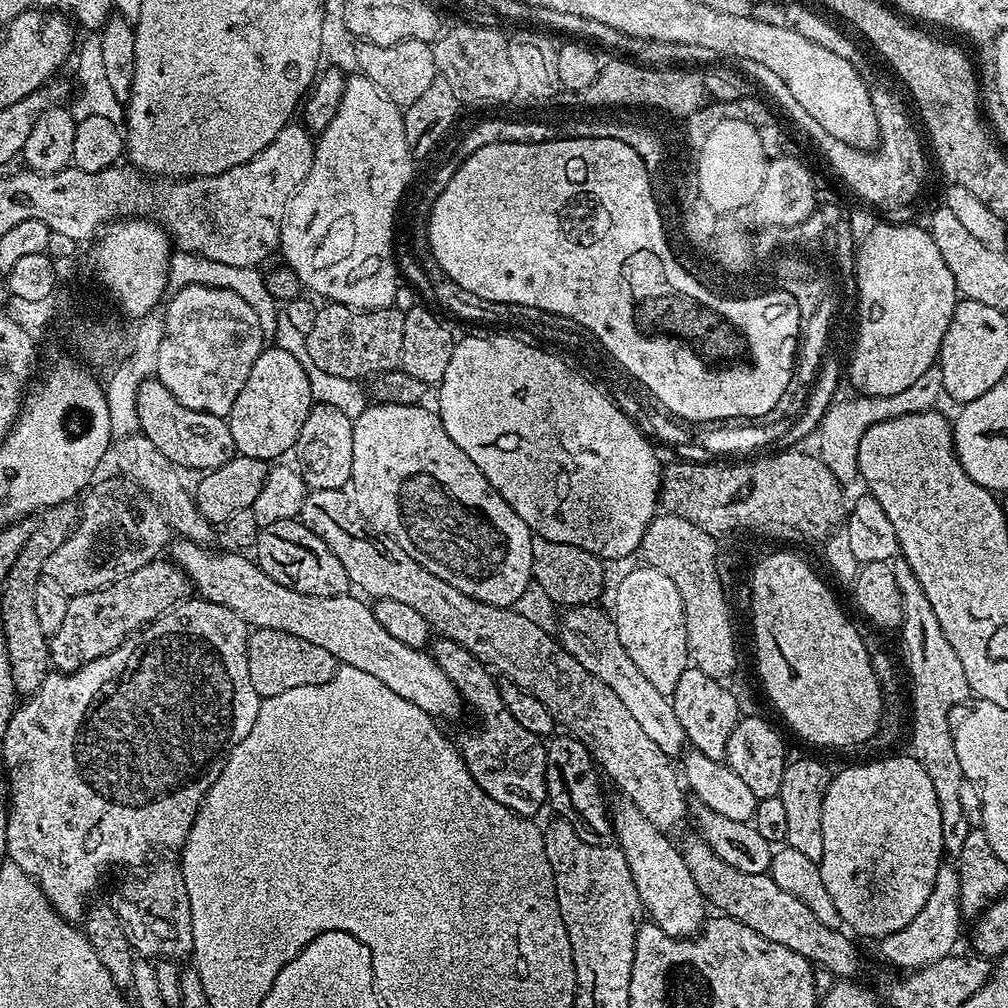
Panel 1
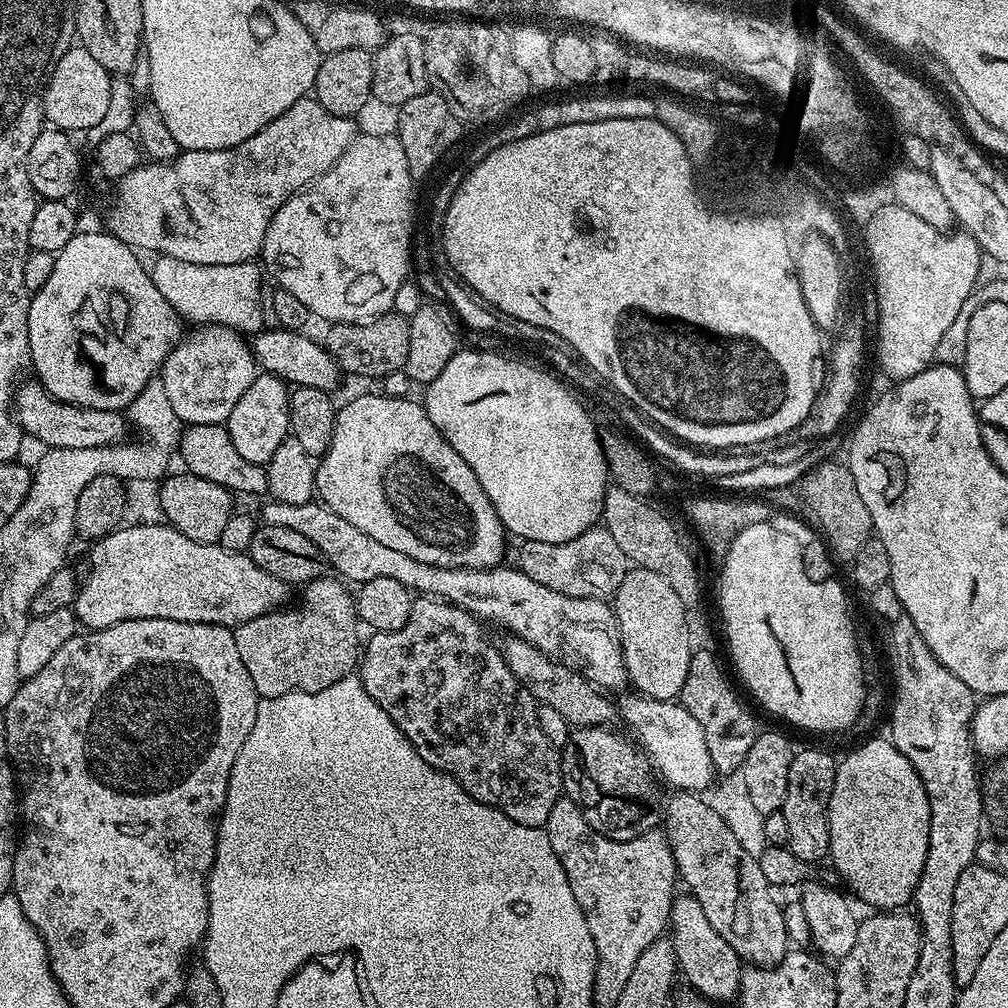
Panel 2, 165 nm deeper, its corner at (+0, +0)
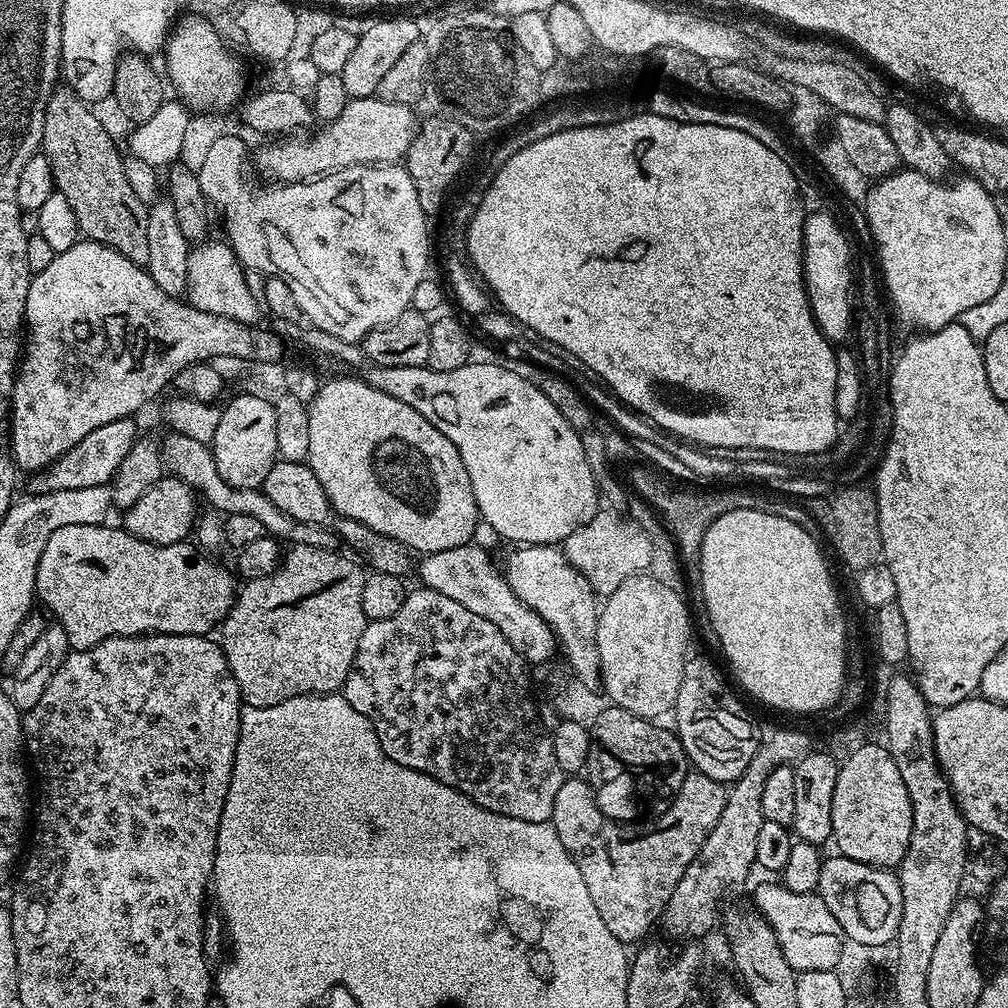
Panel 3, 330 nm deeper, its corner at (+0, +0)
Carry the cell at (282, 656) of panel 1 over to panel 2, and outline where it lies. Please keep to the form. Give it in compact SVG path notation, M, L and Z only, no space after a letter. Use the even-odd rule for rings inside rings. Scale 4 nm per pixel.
M321 578L313 580L310 588L311 591L328 592L328 600L308 600L301 606L297 612L288 612L289 610L277 610L275 612L267 612L258 618L254 618L245 624L237 624L234 629L234 642L238 646L238 655L242 657L242 666L246 666L246 674L250 674L250 682L254 682L254 690L257 697L269 700L270 698L278 698L282 694L290 694L291 692L317 692L318 690L326 690L326 686L334 686L334 682L338 682L342 678L353 675L357 671L358 661L362 656L362 636L356 633L358 629L358 617L356 615L356 602L351 591L347 592L343 588L345 585L339 579Z

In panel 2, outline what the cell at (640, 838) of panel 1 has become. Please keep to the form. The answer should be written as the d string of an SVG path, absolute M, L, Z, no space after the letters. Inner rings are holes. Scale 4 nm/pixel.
M690 894L677 895L672 901L670 939L676 951L679 975L688 979L687 987L691 991L700 993L709 1002L735 1001L736 993L740 990L740 956L734 946L730 946L730 942L726 942L726 938L722 938L722 934L718 934L714 926L710 926L702 906L698 906L698 902Z

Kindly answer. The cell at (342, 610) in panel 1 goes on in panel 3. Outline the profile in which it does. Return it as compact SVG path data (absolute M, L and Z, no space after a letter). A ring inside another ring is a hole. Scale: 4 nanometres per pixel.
M107 523L103 524L75 524L74 526L62 526L62 530L54 530L54 534L50 534L50 542L46 542L46 550L42 550L42 558L38 558L38 566L36 567L36 594L35 599L40 600L45 604L43 607L50 613L51 619L55 623L59 624L62 630L66 630L66 638L68 639L69 649L75 650L77 648L92 648L98 642L102 642L106 638L111 636L142 636L145 634L159 634L161 636L208 636L209 633L217 626L224 623L225 618L228 617L228 612L232 608L232 604L236 600L236 594L238 591L238 583L236 584L237 577L233 575L231 571L227 572L220 564L215 564L208 556L199 556L194 549L191 548L191 543L185 542L183 544L151 544L146 542L142 538L134 538L129 532L124 531L123 527L116 526L116 528L108 528Z

